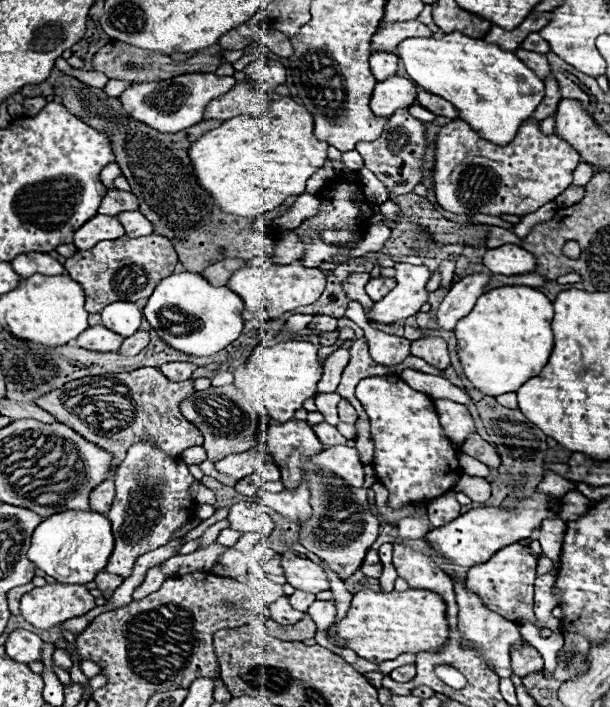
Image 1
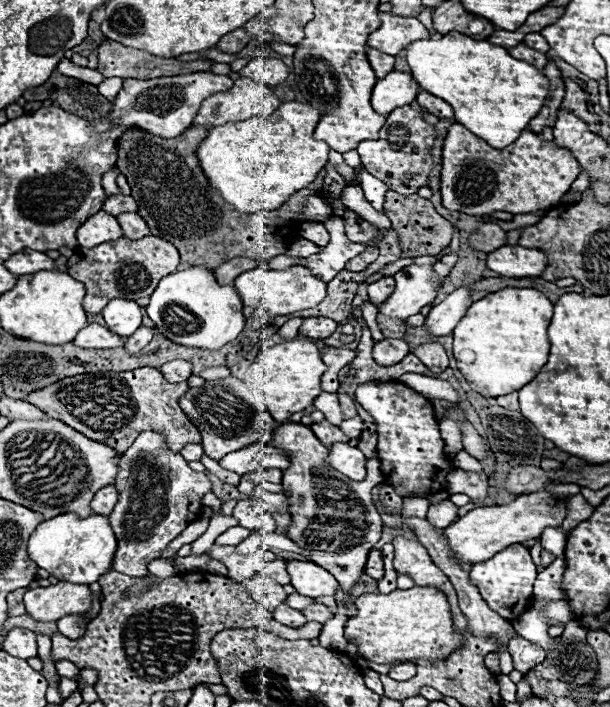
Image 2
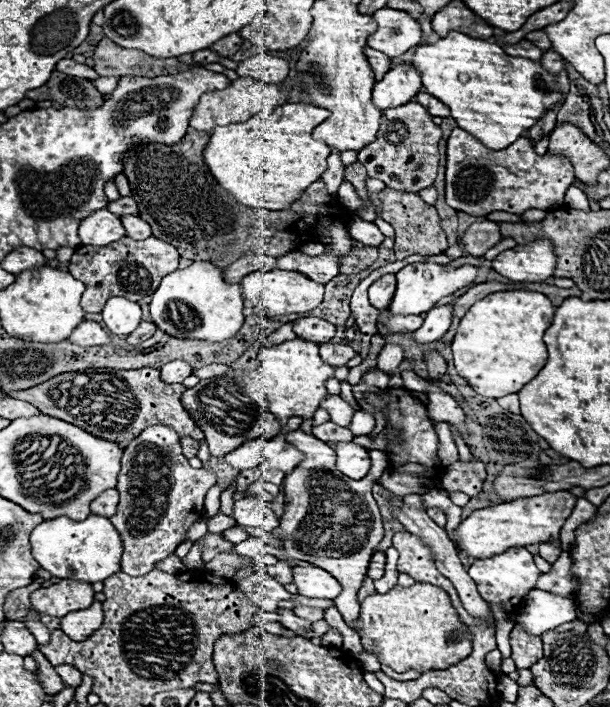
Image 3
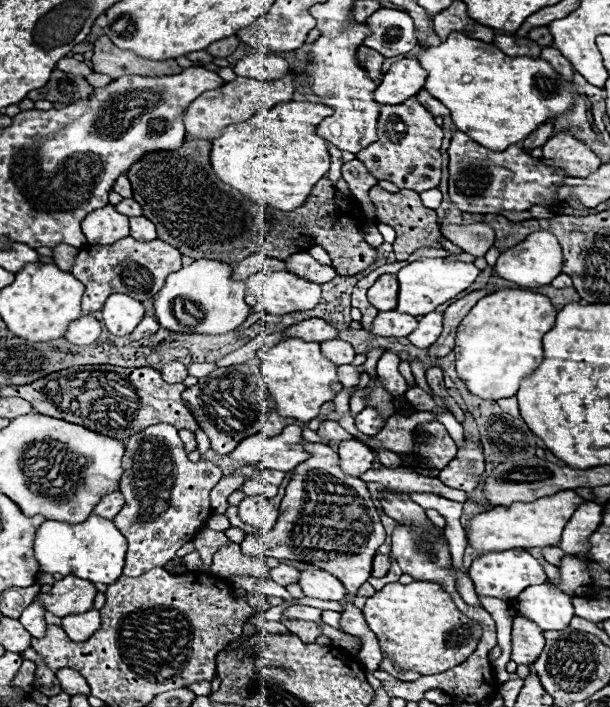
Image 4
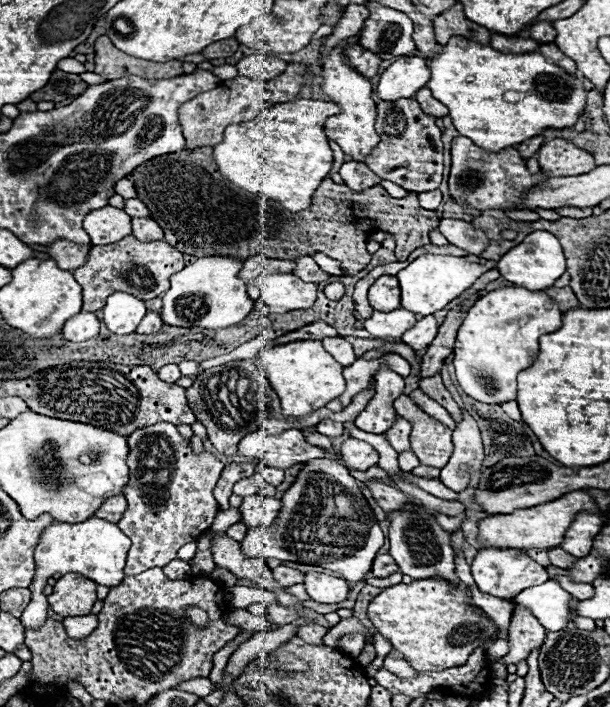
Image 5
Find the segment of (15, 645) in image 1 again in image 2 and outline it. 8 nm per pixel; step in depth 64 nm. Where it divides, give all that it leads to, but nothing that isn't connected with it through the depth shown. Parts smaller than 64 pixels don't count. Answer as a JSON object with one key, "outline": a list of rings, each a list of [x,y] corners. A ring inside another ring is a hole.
{"outline":[[[12,628],[2,644],[2,650],[6,650],[8,654],[12,656],[18,656],[22,660],[28,660],[28,658],[36,658],[38,652],[36,652],[36,634],[26,630],[26,628]]]}

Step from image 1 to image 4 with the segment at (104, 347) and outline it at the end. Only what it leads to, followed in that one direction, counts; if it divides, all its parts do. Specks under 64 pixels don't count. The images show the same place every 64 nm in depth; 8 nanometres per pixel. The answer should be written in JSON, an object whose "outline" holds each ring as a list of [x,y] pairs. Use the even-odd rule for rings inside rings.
{"outline":[[[82,316],[68,326],[66,340],[72,344],[78,344],[78,346],[86,346],[86,344],[98,342],[100,332],[102,332],[102,328],[100,328],[100,322],[96,318]]]}

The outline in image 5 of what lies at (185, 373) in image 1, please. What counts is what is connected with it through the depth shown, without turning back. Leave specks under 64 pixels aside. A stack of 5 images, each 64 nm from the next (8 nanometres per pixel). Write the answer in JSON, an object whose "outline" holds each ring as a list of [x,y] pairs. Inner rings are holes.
{"outline":[[[166,364],[166,366],[162,366],[162,368],[158,370],[158,376],[164,382],[170,384],[174,384],[177,380],[182,378],[178,364]]]}

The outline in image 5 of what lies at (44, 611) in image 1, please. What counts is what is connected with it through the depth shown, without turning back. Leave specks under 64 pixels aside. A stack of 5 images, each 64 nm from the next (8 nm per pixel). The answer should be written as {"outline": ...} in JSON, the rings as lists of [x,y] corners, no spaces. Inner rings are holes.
{"outline":[[[64,574],[54,584],[54,592],[48,596],[50,608],[62,618],[90,614],[94,602],[96,602],[96,584],[78,574]]]}

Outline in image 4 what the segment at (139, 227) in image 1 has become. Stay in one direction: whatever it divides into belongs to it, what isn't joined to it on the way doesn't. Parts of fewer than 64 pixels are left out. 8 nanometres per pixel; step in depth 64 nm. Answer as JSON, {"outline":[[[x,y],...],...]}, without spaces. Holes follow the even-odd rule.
{"outline":[[[144,216],[128,218],[128,224],[130,224],[130,236],[134,236],[136,240],[154,240],[154,238],[158,238],[154,224],[150,224],[150,220],[146,220]]]}

